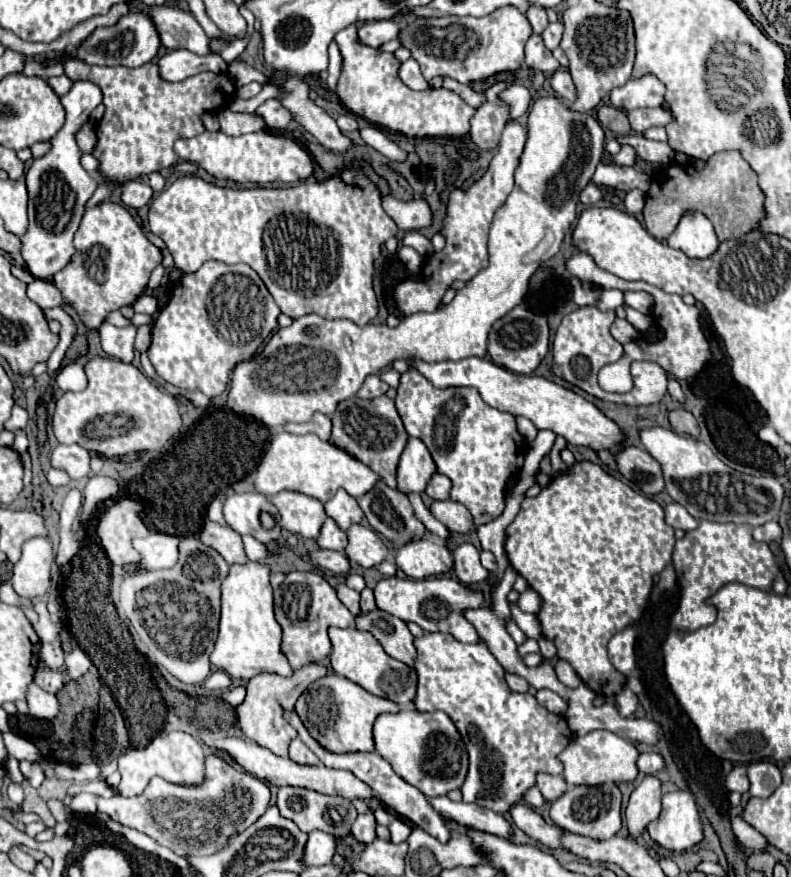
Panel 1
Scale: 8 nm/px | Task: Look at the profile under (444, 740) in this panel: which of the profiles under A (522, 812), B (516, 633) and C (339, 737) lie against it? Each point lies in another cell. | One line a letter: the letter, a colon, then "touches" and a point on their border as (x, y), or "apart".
A: apart
B: apart
C: touches (374, 724)

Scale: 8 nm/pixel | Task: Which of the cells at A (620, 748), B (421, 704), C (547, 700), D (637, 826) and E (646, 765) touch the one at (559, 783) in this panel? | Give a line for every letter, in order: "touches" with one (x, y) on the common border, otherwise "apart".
A: touches (565, 780)
B: touches (546, 773)
C: apart
D: apart
E: apart

